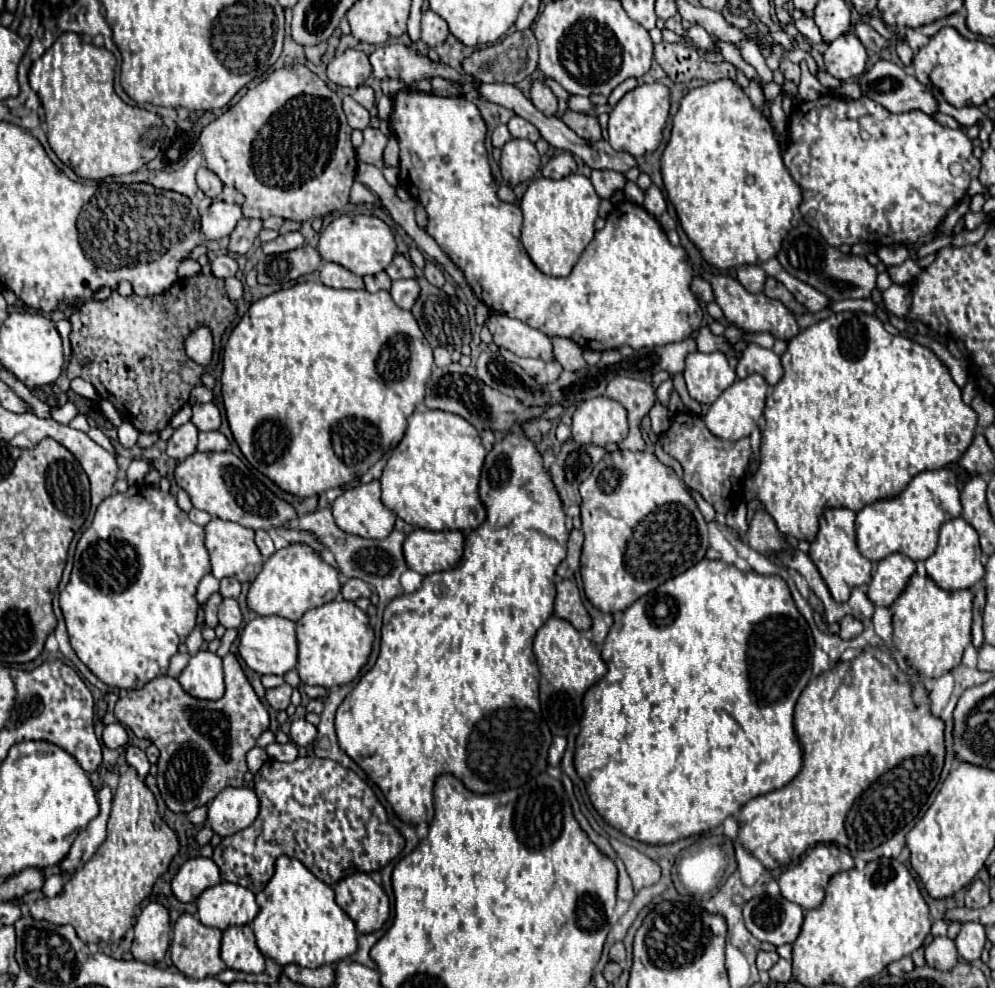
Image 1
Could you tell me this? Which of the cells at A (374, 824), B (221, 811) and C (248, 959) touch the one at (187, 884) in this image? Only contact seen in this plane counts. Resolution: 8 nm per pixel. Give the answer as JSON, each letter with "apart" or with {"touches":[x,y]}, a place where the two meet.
{"A":{"touches":[218,868]},"B":"apart","C":"apart"}

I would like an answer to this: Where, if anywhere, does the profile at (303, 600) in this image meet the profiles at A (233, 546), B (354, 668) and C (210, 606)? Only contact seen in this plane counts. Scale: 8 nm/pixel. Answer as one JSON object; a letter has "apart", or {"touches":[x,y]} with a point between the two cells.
{"A":{"touches":[259,571]},"B":{"touches":[317,607]},"C":"apart"}

